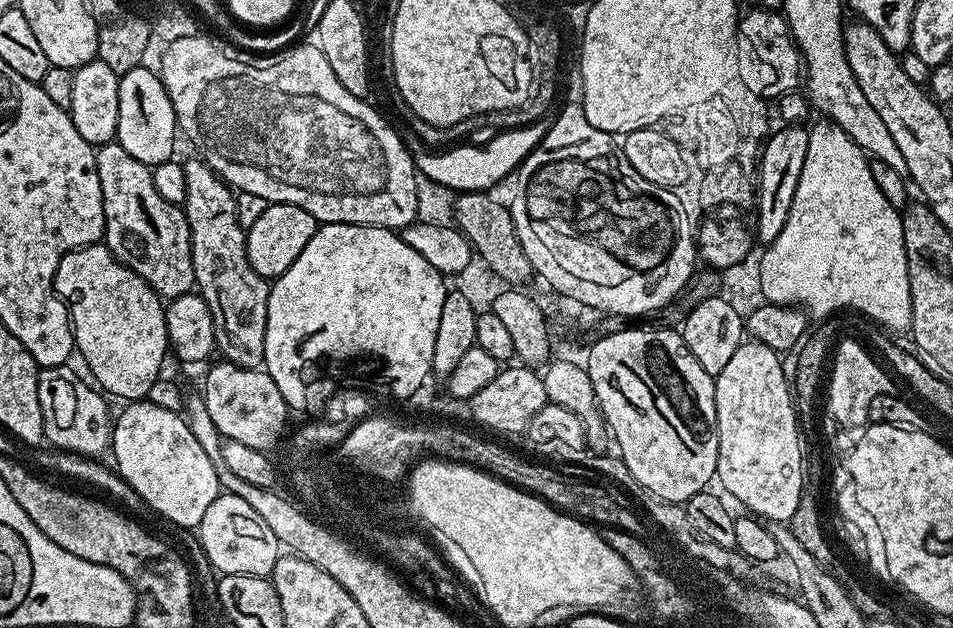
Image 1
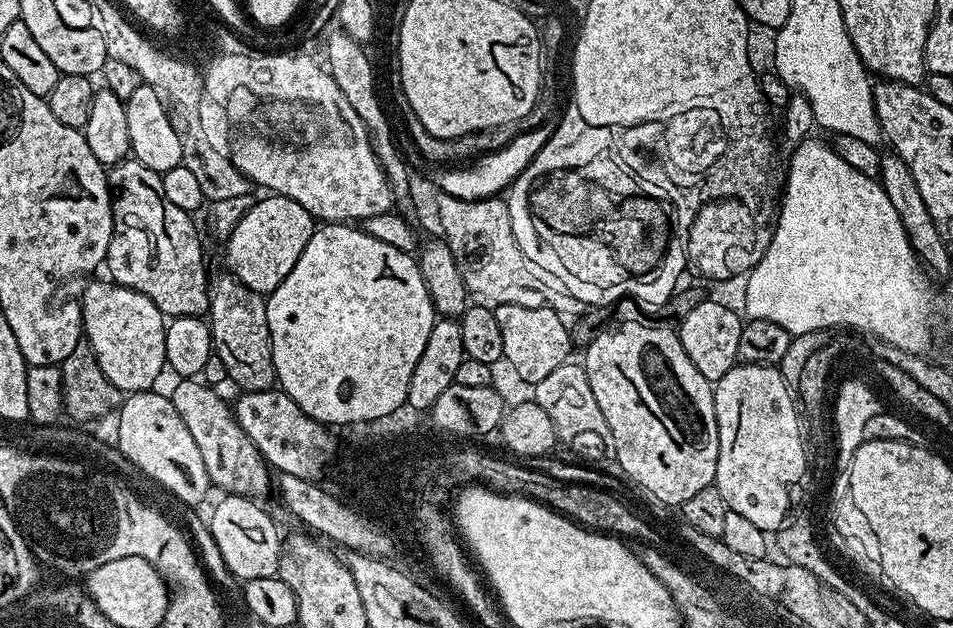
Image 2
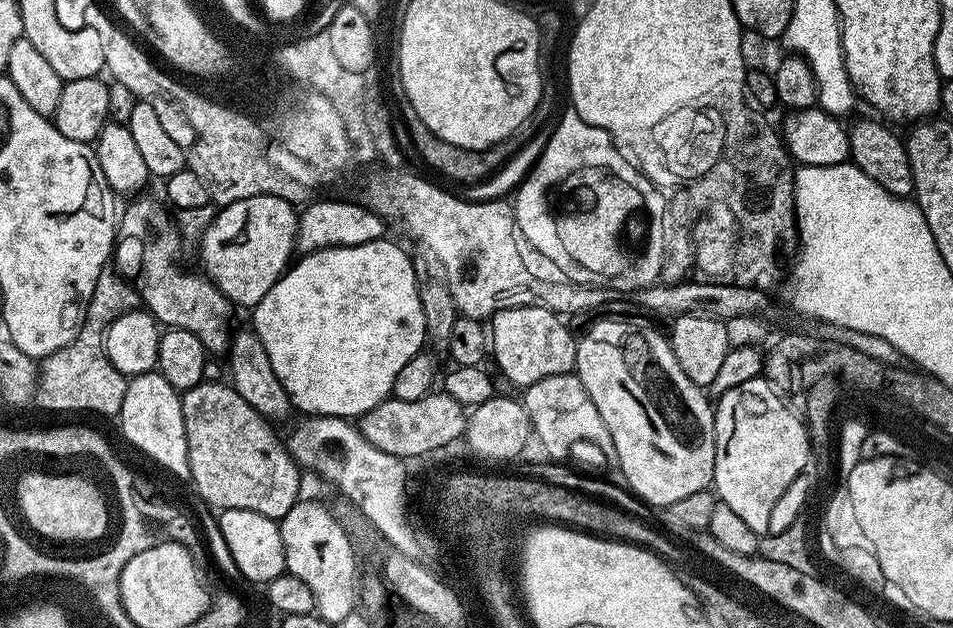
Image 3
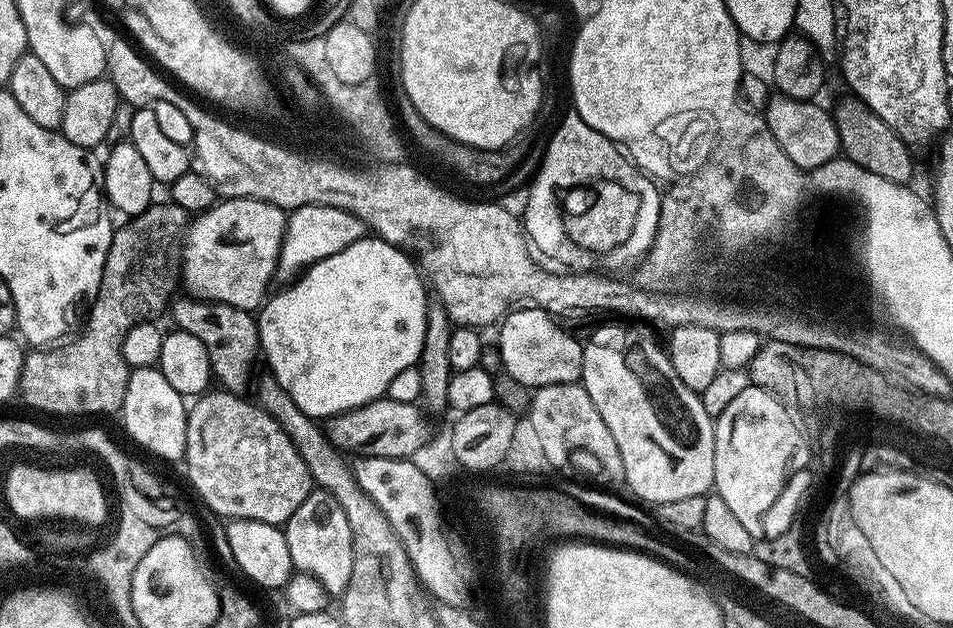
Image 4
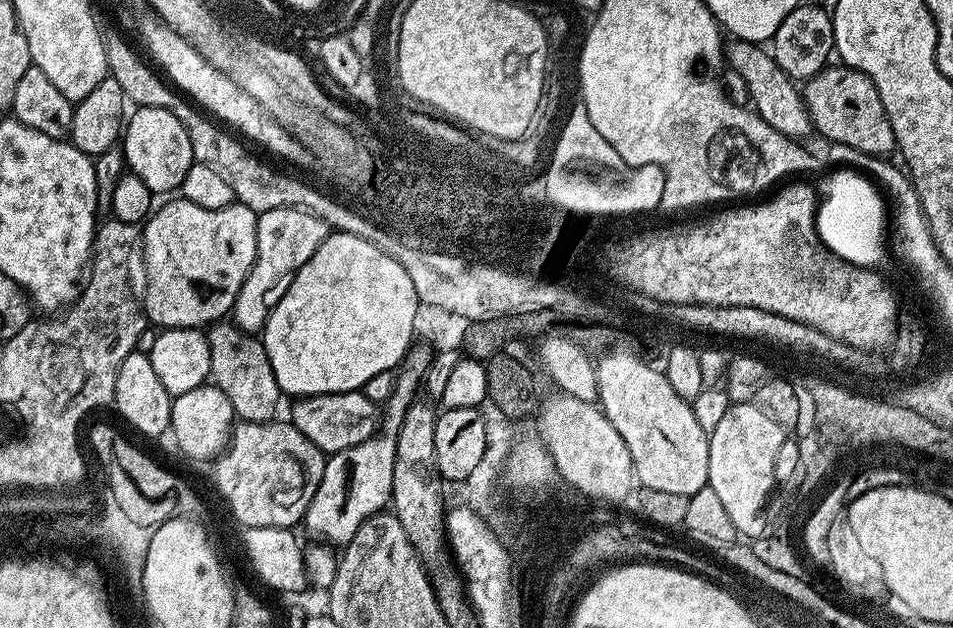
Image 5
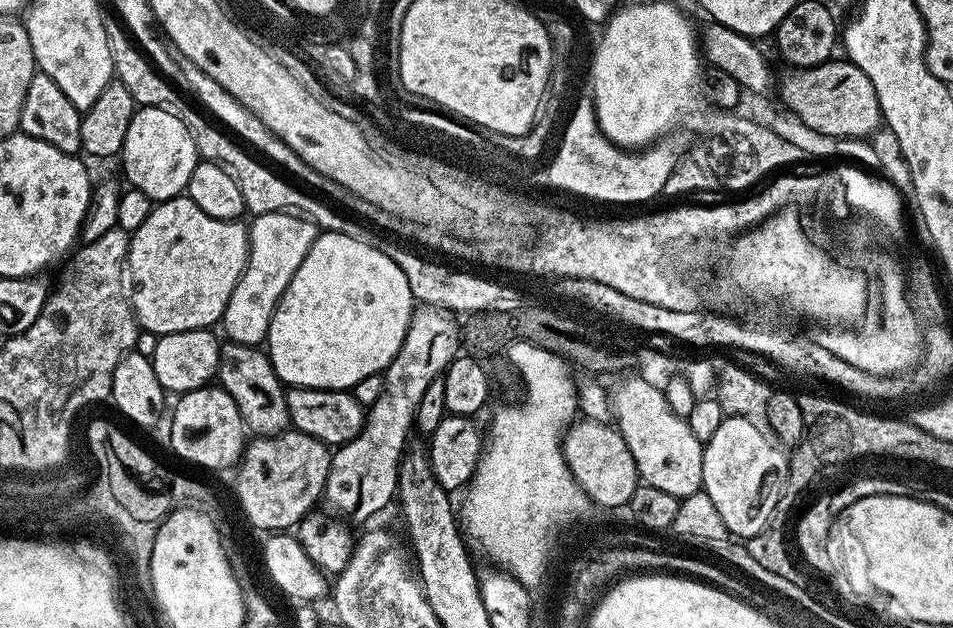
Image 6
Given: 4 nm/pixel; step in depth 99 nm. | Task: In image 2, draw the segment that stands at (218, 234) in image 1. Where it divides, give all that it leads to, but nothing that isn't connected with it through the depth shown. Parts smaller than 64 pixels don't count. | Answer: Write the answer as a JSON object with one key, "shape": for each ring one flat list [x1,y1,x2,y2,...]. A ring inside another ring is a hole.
{"shape":[[213,275,210,280,207,319,212,330,215,359,220,359,224,372,240,387,241,393,264,392,276,388,276,367,272,357,272,339,266,318,266,300,261,293,250,290,235,276]]}

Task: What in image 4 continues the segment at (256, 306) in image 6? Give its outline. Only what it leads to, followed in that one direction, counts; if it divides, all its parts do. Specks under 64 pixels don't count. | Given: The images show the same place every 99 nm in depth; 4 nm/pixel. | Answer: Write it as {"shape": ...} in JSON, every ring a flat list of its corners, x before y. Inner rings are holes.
{"shape":[[303,204,287,213,282,229,282,239,276,258,275,279,291,282,310,264,317,264,322,258,336,254,346,246,365,239,366,227,354,214,344,208,329,204]]}

